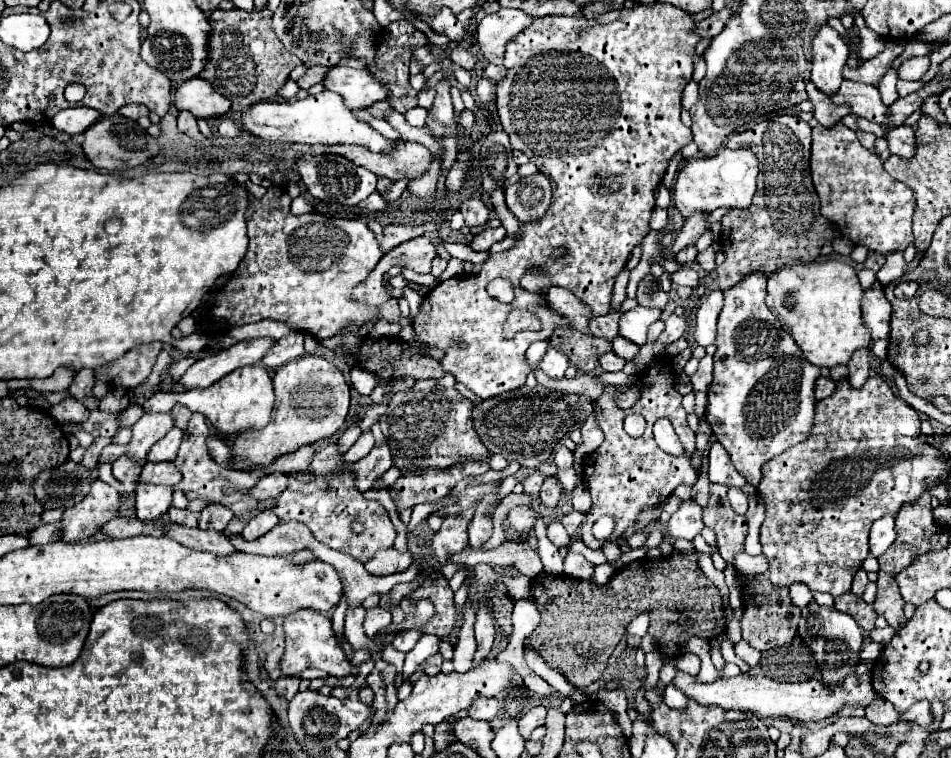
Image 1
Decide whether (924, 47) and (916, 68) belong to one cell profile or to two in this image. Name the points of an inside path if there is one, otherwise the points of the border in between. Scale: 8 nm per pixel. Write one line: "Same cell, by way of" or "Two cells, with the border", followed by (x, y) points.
Two cells, with the border (898, 71), (898, 68), (900, 68), (904, 60), (908, 60), (908, 58), (914, 58), (916, 56), (928, 56)

